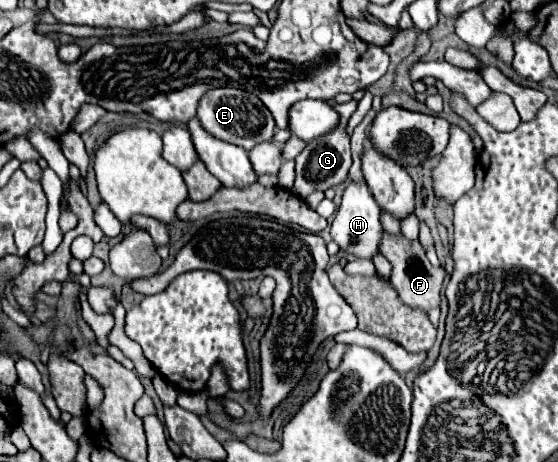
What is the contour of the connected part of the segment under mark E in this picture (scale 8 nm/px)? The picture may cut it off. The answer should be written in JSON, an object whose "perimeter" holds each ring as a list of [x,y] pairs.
{"perimeter":[[[214,88],[204,96],[204,106],[198,106],[198,120],[202,128],[218,140],[242,146],[244,150],[252,150],[260,142],[270,142],[274,138],[276,122],[270,110],[250,92],[240,88]]]}

